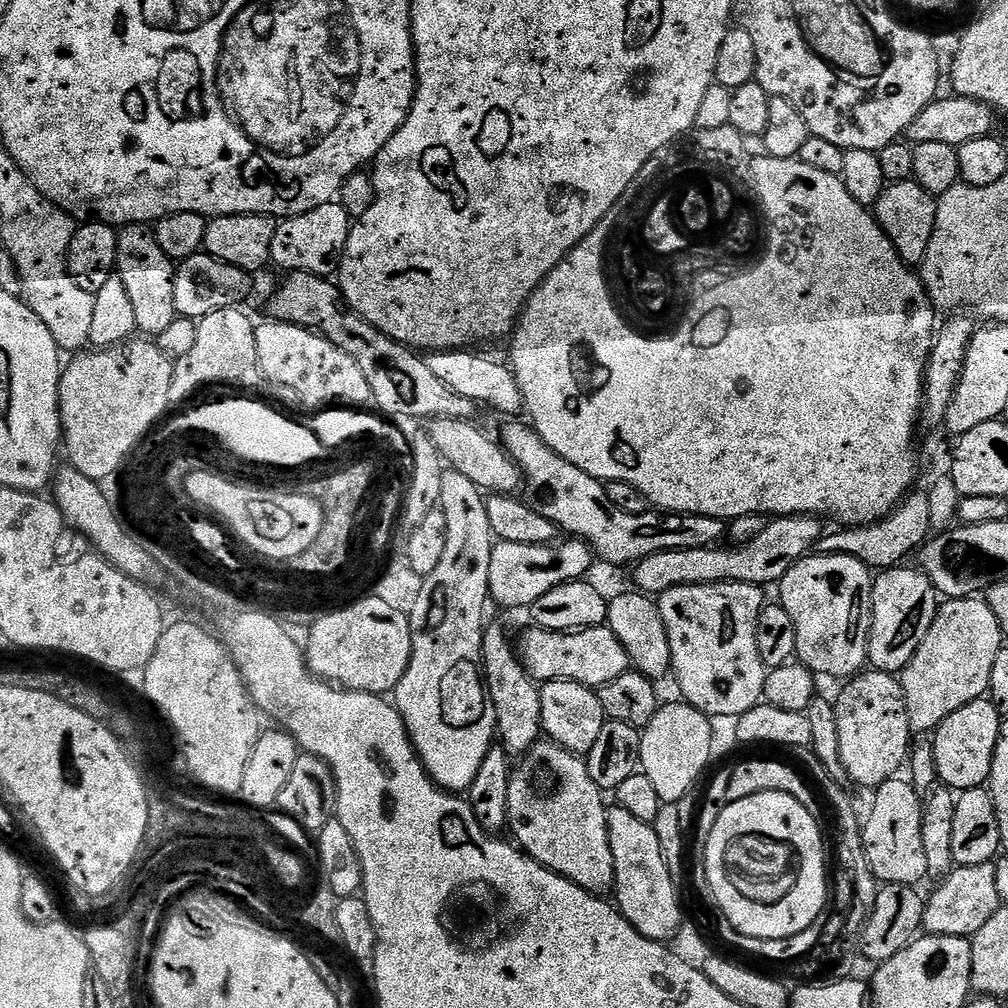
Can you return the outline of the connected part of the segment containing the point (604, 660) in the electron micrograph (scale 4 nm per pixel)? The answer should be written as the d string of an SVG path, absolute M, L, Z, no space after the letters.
M528 626L518 636L518 651L524 668L537 682L569 680L598 690L606 682L614 682L629 671L628 655L618 638L606 626L583 628L580 632L551 632L545 628Z

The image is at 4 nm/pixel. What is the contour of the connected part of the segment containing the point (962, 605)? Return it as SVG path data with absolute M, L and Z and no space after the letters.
M976 596L947 599L937 607L922 645L900 673L907 721L913 735L935 731L954 711L987 695L991 667L1004 646L1002 639L1004 633L985 599Z

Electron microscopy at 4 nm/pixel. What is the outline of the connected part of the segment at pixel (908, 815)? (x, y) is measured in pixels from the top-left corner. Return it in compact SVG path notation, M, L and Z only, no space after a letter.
M893 778L887 780L875 789L872 800L872 809L862 820L862 833L864 839L865 856L868 859L870 870L876 876L876 879L884 884L910 884L919 885L920 879L928 876L928 867L926 866L926 854L922 851L922 814L924 806L922 796L915 792L912 783L907 779Z

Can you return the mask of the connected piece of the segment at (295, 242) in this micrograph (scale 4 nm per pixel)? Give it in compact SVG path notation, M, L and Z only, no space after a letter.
M338 202L318 206L306 214L281 219L274 234L271 263L285 268L285 273L288 274L305 272L325 278L331 277L339 273L340 261L344 259L353 223L353 217L349 216L348 211Z

